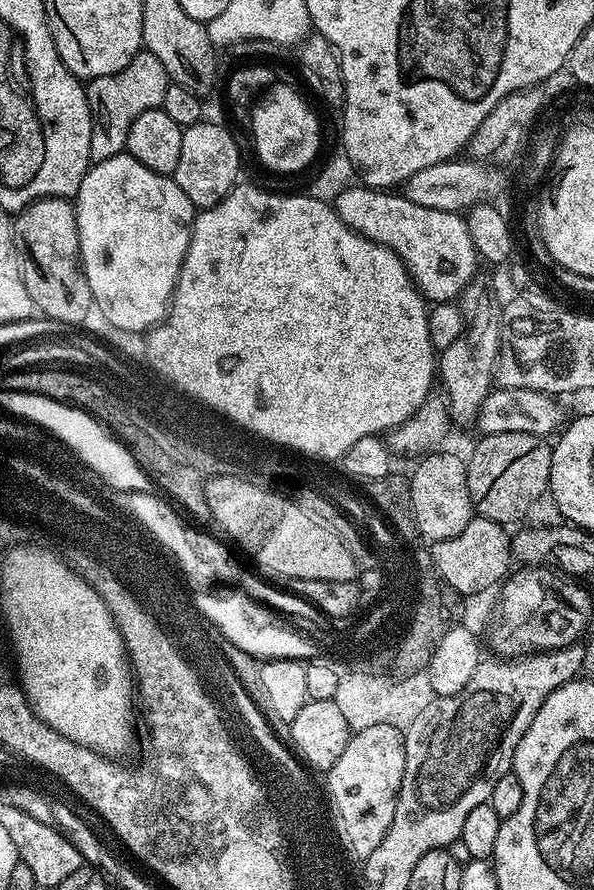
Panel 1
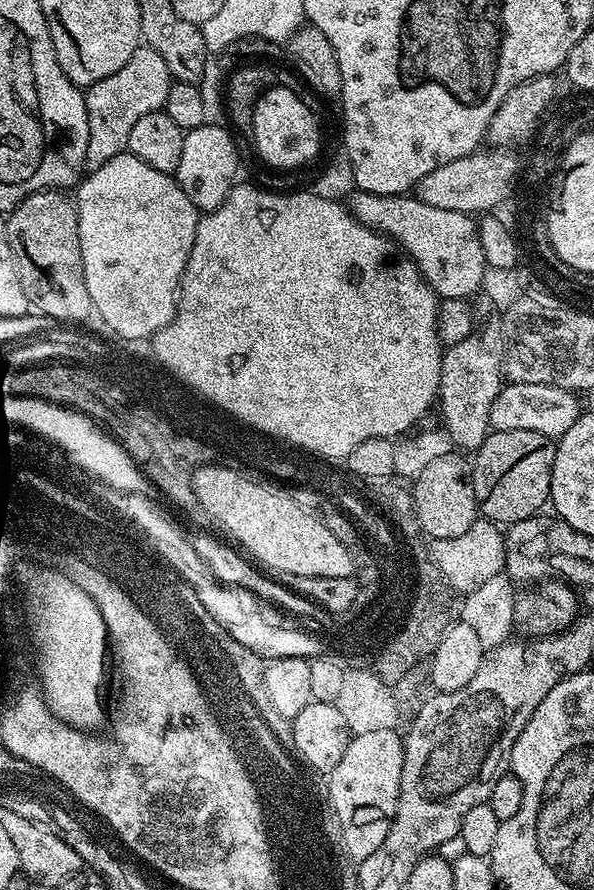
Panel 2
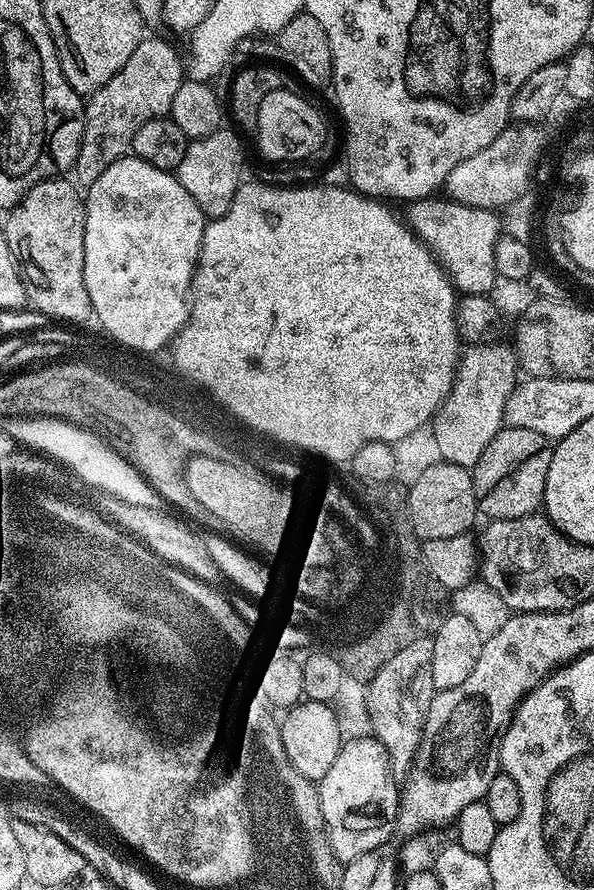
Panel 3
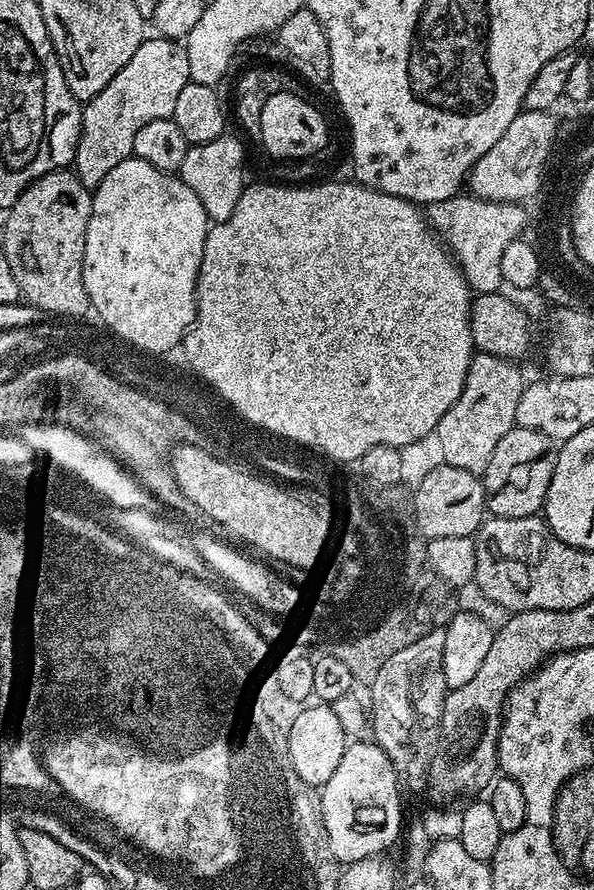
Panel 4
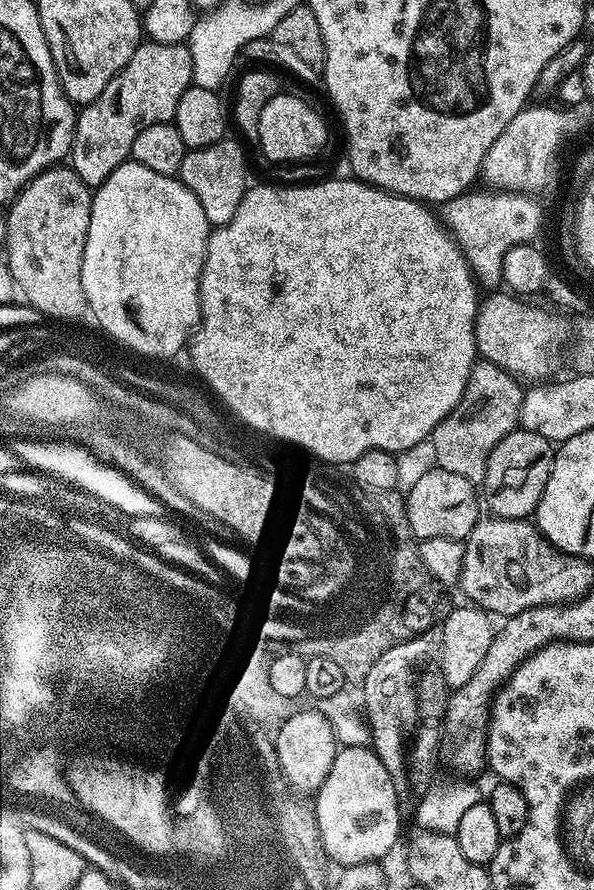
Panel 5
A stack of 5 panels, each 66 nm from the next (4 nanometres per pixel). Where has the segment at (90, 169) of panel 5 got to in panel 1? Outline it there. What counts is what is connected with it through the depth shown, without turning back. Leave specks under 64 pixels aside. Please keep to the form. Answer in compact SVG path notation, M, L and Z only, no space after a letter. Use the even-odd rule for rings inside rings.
M142 50L118 74L102 74L87 81L88 105L92 115L92 133L90 134L90 154L93 161L105 160L121 155L128 147L130 126L138 114L146 110L161 107L166 98L170 79L166 67L162 66L154 54Z

